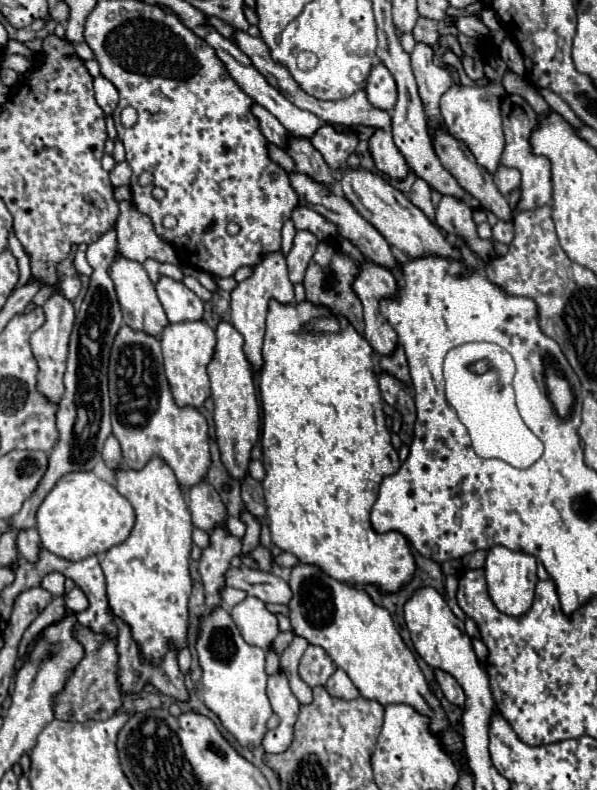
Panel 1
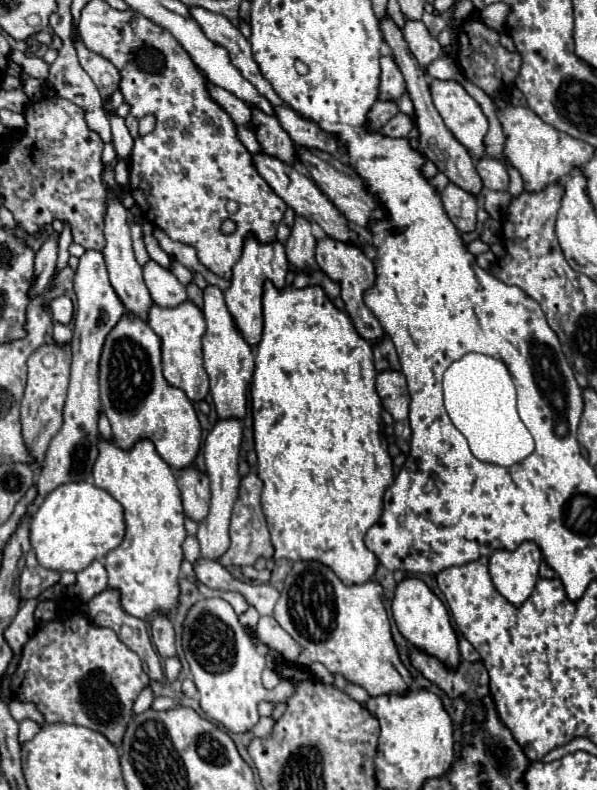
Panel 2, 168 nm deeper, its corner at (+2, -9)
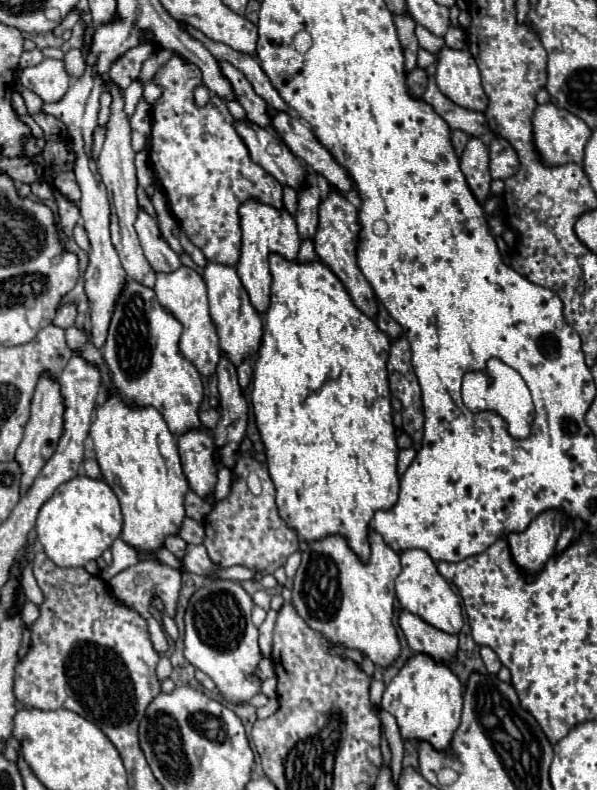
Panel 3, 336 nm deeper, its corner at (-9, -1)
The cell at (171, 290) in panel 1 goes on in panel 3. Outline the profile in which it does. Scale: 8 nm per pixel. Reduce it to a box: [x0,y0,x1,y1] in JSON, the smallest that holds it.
[134,207,180,273]

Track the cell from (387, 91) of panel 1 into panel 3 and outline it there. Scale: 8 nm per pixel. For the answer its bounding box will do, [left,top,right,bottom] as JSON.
[394,13,418,73]

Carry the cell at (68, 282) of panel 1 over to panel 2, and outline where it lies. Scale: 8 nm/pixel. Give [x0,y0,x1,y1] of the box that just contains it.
[51,295,73,325]

